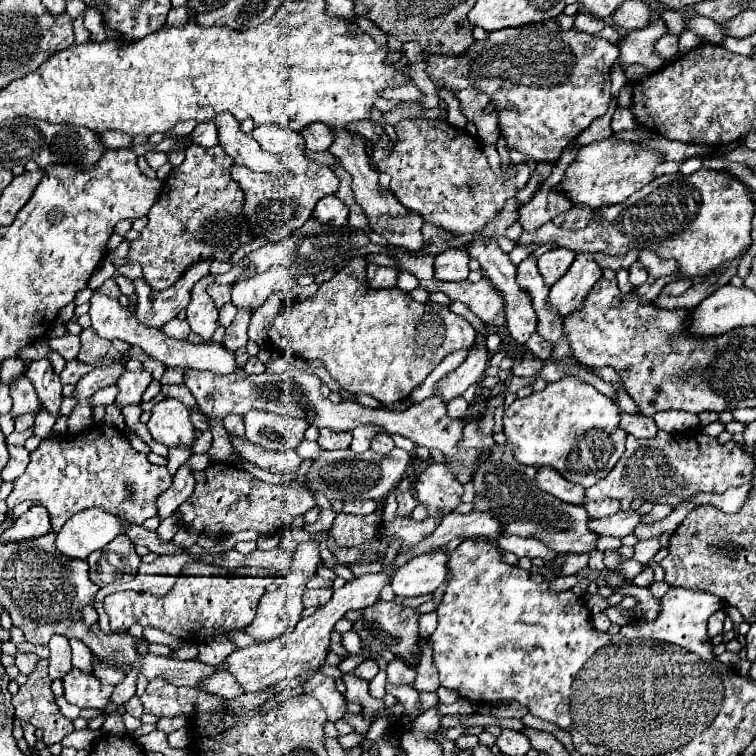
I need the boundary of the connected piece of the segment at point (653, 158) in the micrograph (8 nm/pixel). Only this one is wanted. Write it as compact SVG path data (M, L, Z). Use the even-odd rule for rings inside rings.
M607 138L583 146L577 152L573 164L565 170L563 180L557 184L557 190L569 196L571 204L587 204L597 210L601 204L619 204L627 200L633 192L641 190L645 184L653 180L653 170L661 164L663 158L651 150L637 148L635 142L623 142L617 138Z

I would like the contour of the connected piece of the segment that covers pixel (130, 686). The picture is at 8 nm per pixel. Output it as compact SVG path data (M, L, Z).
M138 661L134 667L131 668L131 671L127 672L125 680L115 686L115 690L113 690L113 694L111 694L111 702L113 702L113 704L123 706L129 698L135 696L135 680L137 680L137 676L139 676L140 665L141 663Z

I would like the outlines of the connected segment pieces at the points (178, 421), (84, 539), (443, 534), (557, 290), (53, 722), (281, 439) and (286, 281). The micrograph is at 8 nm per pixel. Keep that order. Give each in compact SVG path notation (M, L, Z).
M167 398L155 404L147 428L155 442L165 444L167 448L193 448L197 430L189 418L189 410L175 398Z
M93 508L73 514L57 532L55 544L65 556L85 560L119 534L125 534L125 520L101 508Z
M471 512L467 516L463 514L449 514L441 520L441 524L437 526L437 530L423 542L419 542L419 546L415 546L413 550L407 552L399 552L395 558L395 568L399 568L401 564L405 564L407 560L411 560L417 554L425 554L437 548L443 548L449 540L453 538L489 538L489 540L497 540L503 534L503 524L493 518L489 512Z
M577 254L569 272L557 284L553 284L547 304L561 318L575 314L583 308L583 300L597 278L601 278L601 268L595 264L593 254Z
M49 660L37 662L37 668L29 674L27 684L23 684L13 696L13 706L15 716L19 720L31 722L35 728L41 728L45 744L51 746L73 732L73 722L65 718L53 702L55 696L51 692L47 666Z
M257 410L245 414L243 420L245 420L245 434L251 442L277 452L297 448L309 426L305 418L287 418Z
M271 268L269 272L257 274L253 278L247 278L243 282L237 282L233 286L233 304L243 310L257 310L269 294L277 290L293 290L297 284L295 280L287 274L287 268Z

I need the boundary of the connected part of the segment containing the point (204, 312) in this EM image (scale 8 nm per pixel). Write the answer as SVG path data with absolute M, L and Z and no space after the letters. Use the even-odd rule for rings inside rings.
M211 274L203 276L191 290L191 302L185 308L187 310L187 322L193 332L197 332L203 340L211 340L215 328L217 328L217 308L207 294L207 288L215 282Z

